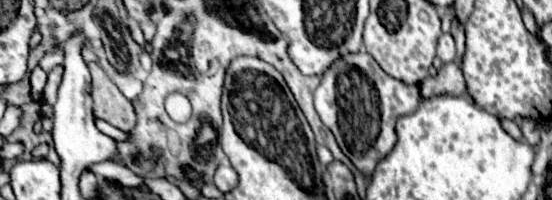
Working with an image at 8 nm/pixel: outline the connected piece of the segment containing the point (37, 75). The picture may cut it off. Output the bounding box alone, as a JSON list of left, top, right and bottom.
[30,67,46,101]

